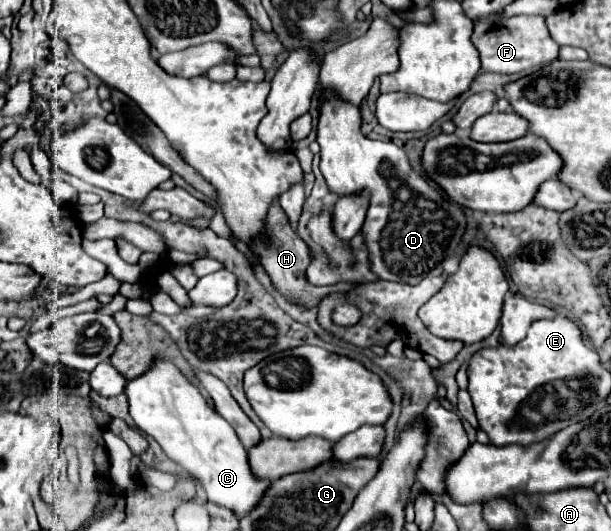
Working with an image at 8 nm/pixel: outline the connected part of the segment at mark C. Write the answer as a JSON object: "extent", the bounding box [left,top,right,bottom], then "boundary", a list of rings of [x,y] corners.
{"extent":[125,361,269,515],"boundary":[[[157,361],[157,365],[145,375],[125,385],[125,395],[135,425],[151,435],[169,459],[201,479],[209,501],[227,507],[237,515],[243,515],[257,505],[269,487],[269,481],[253,477],[247,463],[247,451],[237,439],[233,427],[207,405],[199,389],[191,385],[175,365]]]}

